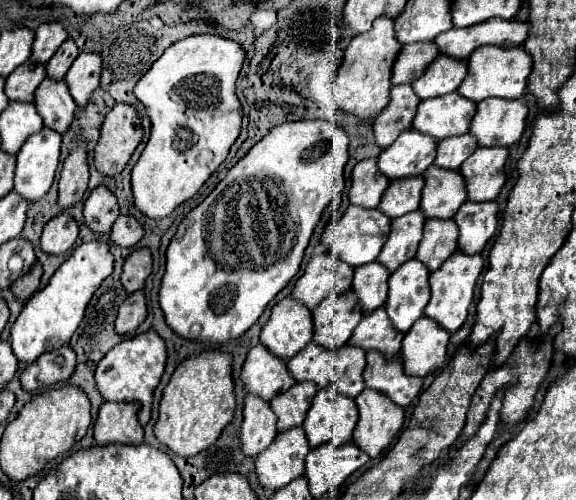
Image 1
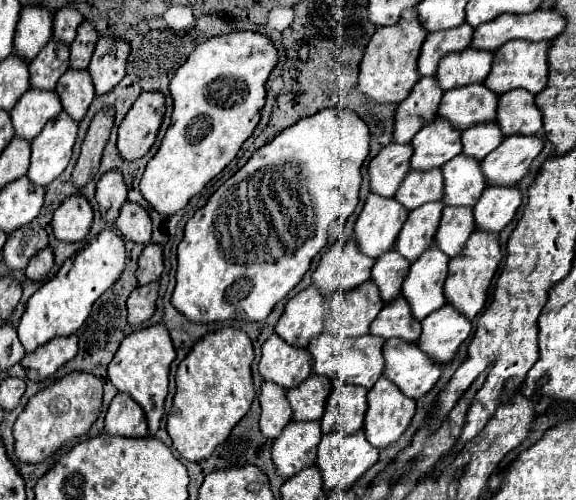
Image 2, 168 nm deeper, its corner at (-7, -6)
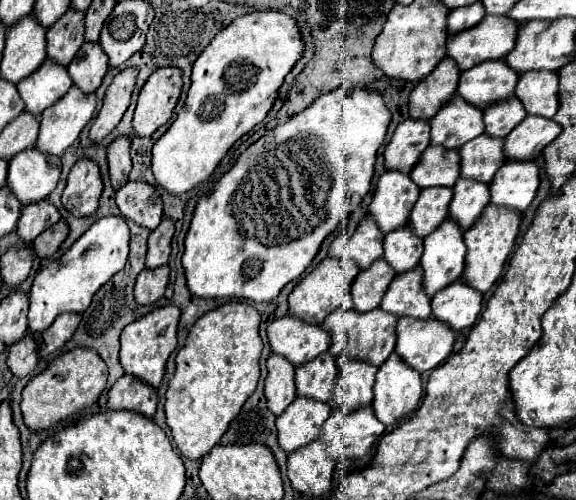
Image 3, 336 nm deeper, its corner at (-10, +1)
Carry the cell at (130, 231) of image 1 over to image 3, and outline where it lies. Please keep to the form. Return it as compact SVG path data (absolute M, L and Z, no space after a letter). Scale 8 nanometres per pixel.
M144 180L126 182L116 194L116 204L124 218L148 230L154 230L162 220L162 198L158 190Z

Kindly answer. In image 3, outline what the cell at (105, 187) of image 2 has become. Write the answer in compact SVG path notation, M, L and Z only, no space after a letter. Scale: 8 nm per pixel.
M118 136L108 148L108 164L110 164L110 178L116 188L128 182L128 174L132 170L132 158L130 158L130 138Z

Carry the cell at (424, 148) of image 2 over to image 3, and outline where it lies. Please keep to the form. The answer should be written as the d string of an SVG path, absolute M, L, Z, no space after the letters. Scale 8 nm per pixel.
M454 94L430 120L430 144L446 146L448 150L460 148L484 132L482 114L482 108L476 108L462 96Z

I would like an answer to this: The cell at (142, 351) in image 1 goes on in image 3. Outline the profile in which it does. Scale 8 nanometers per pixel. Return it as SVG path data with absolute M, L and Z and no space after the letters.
M168 304L162 308L154 308L146 316L128 324L124 328L124 334L120 336L120 364L124 372L158 388L166 370L166 360L178 344L178 320L180 320L180 308Z

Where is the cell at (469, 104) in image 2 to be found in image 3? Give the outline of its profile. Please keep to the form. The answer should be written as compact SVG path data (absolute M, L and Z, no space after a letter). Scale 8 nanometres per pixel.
M502 58L496 62L482 62L480 66L462 72L456 92L474 106L486 108L512 96L518 78L520 74L516 74Z

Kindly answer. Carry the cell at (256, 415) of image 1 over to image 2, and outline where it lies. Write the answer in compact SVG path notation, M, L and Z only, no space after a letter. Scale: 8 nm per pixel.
M265 381L261 385L259 403L261 403L259 429L263 437L277 439L285 429L285 425L291 421L291 407L285 399L285 391L279 385Z

